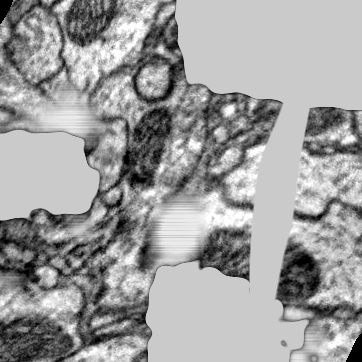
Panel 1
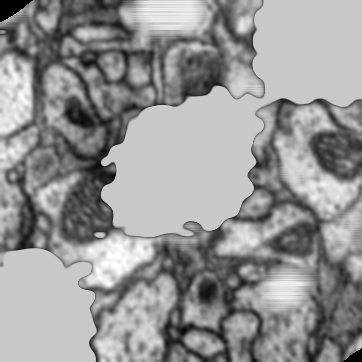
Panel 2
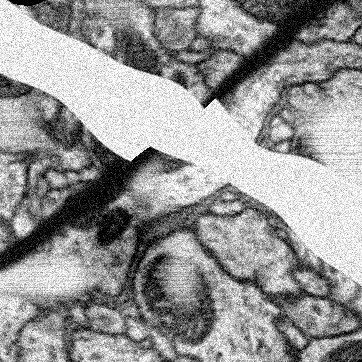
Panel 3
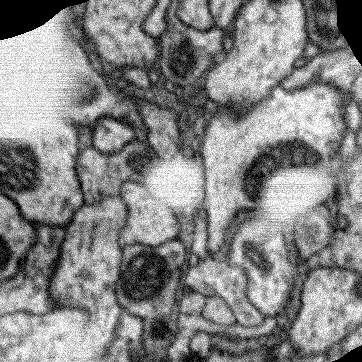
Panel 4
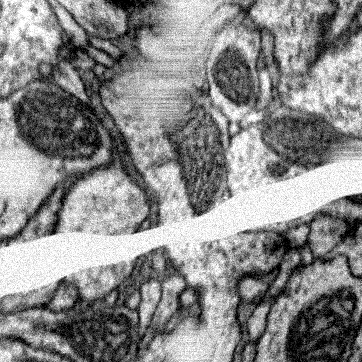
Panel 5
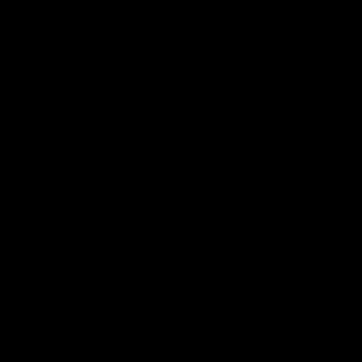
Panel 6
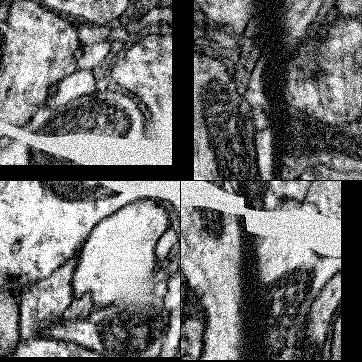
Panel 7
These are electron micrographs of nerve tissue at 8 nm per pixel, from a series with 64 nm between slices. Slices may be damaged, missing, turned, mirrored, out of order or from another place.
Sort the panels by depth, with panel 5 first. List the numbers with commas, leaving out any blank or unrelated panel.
5, 7, 3, 1, 4, 2

